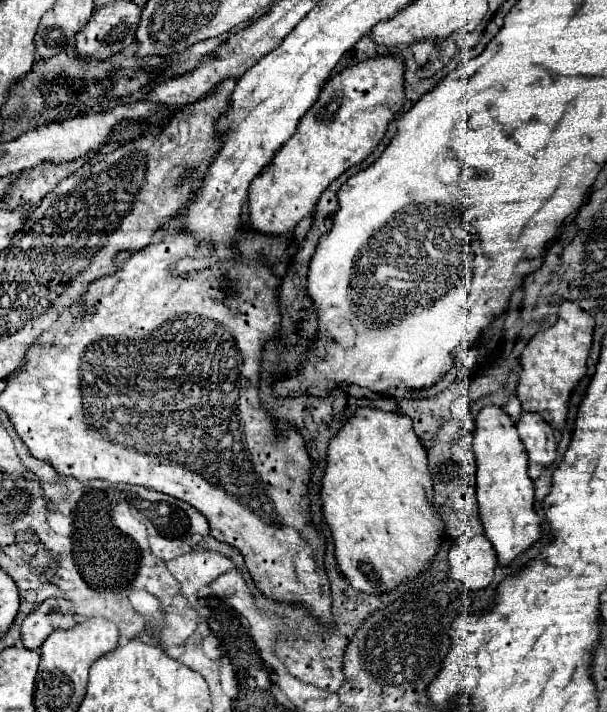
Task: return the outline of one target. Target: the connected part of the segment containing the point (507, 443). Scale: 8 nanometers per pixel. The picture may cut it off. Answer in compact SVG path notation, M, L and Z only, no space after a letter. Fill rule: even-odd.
M485 406L473 432L473 450L477 456L477 500L479 518L487 540L497 552L501 566L509 566L521 552L529 550L543 536L541 518L533 510L535 490L527 474L527 452L511 418L499 406Z

